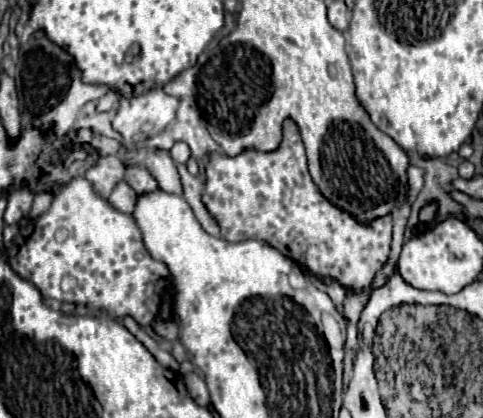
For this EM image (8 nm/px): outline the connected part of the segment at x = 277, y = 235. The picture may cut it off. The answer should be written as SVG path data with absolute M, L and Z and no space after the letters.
M292 120L284 122L284 138L276 152L264 154L264 152L246 150L234 158L228 158L224 154L212 154L208 158L206 176L208 176L208 182L206 182L206 192L202 200L210 210L210 214L218 220L222 238L228 242L242 242L242 240L254 238L274 246L280 252L284 252L286 248L292 260L298 260L316 276L332 276L340 284L350 286L356 292L368 288L368 284L376 274L376 268L382 268L386 264L390 242L392 242L392 218L390 216L378 218L372 224L362 226L350 214L332 206L318 192L316 184L310 178L302 140Z

